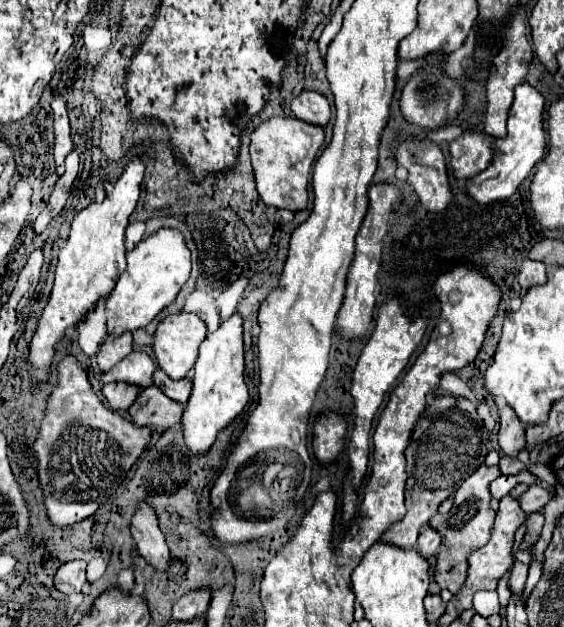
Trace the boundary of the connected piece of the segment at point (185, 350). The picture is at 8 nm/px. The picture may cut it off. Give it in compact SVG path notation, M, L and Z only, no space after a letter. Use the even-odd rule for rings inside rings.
M178 313L166 317L154 333L154 355L158 367L172 379L186 379L204 339L206 325L198 315Z

